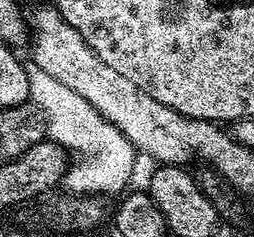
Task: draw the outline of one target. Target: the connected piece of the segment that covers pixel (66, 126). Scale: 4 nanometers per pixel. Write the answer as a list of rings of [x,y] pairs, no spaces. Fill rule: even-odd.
[[[30,60],[24,64],[25,75],[28,78],[29,92],[31,103],[37,105],[44,112],[46,116],[46,131],[47,139],[49,141],[57,143],[61,148],[74,152],[78,161],[74,161],[67,167],[66,173],[63,175],[64,186],[72,191],[76,196],[81,195],[99,195],[109,196],[108,194],[116,192],[121,193],[126,187],[124,187],[130,180],[134,166],[136,164],[136,157],[138,157],[137,150],[134,149],[134,145],[128,141],[127,137],[115,125],[112,125],[106,118],[100,116],[92,104],[88,104],[82,96],[72,91],[72,88],[65,87],[61,84],[60,80],[55,80],[52,76],[48,75],[48,72],[44,72],[39,65],[36,65],[34,61]]]

